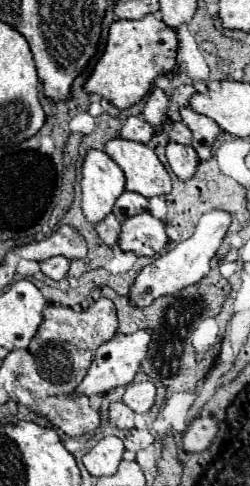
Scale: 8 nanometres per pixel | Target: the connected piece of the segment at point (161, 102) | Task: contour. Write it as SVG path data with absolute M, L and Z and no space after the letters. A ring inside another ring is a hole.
M154 87L146 105L144 105L144 111L142 111L142 117L146 123L150 123L154 127L154 131L162 131L162 123L166 119L166 109L168 109L168 97L162 89Z

